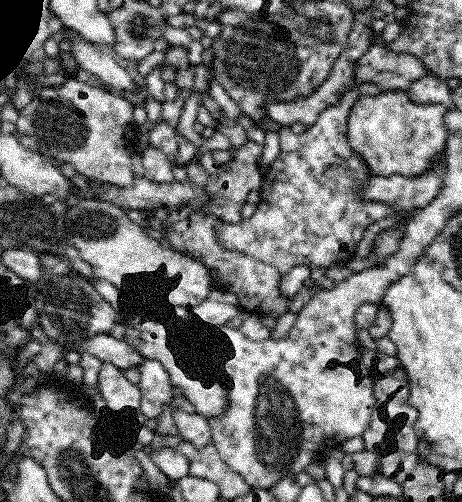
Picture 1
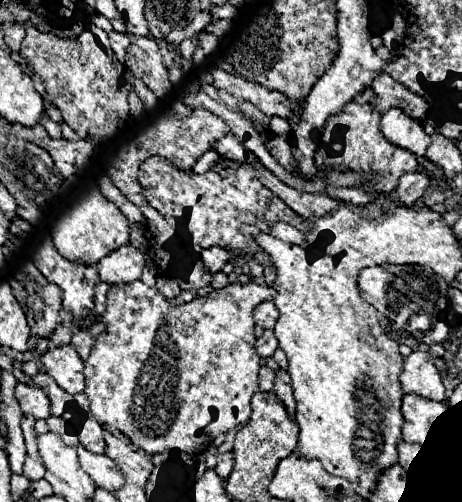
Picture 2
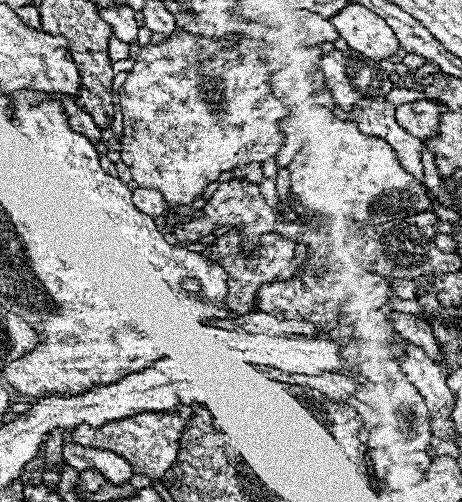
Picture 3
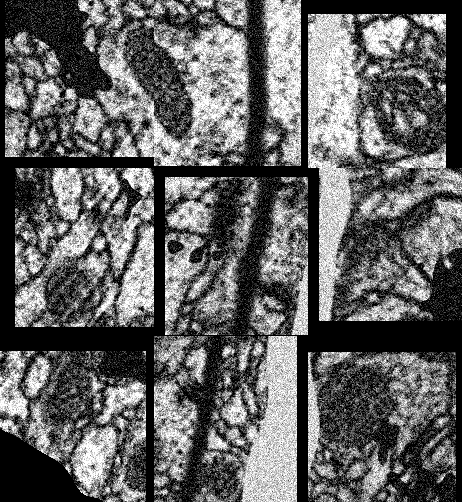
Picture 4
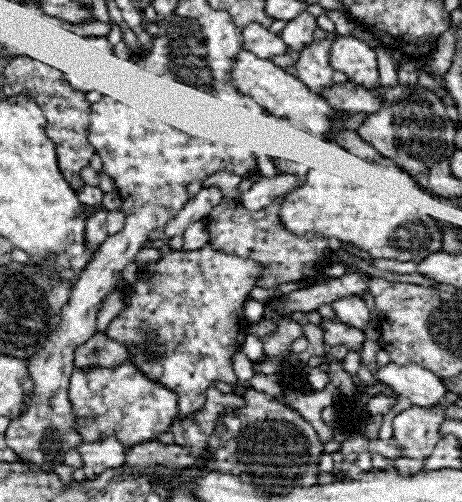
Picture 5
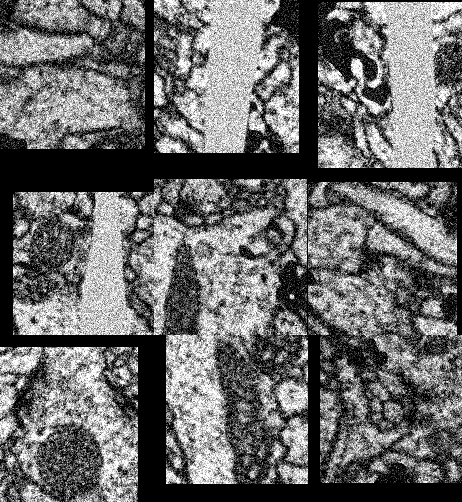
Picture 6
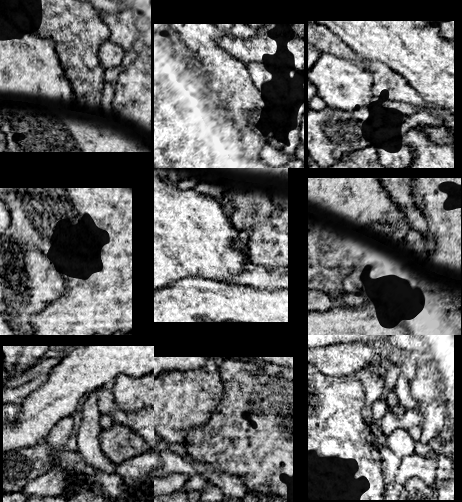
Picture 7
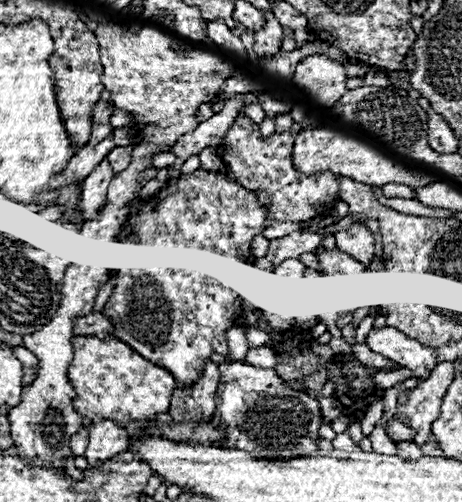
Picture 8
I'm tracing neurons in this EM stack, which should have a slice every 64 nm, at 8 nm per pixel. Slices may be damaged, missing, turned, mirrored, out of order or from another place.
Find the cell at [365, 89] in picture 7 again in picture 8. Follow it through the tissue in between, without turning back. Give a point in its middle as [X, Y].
[323, 79]

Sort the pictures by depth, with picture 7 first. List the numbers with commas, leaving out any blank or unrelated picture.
7, 3, 6, 2, 4, 1, 5, 8

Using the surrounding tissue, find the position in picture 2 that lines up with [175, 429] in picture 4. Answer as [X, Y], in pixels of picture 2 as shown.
[102, 81]

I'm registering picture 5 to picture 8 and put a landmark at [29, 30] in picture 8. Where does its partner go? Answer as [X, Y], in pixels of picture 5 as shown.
[18, 107]

